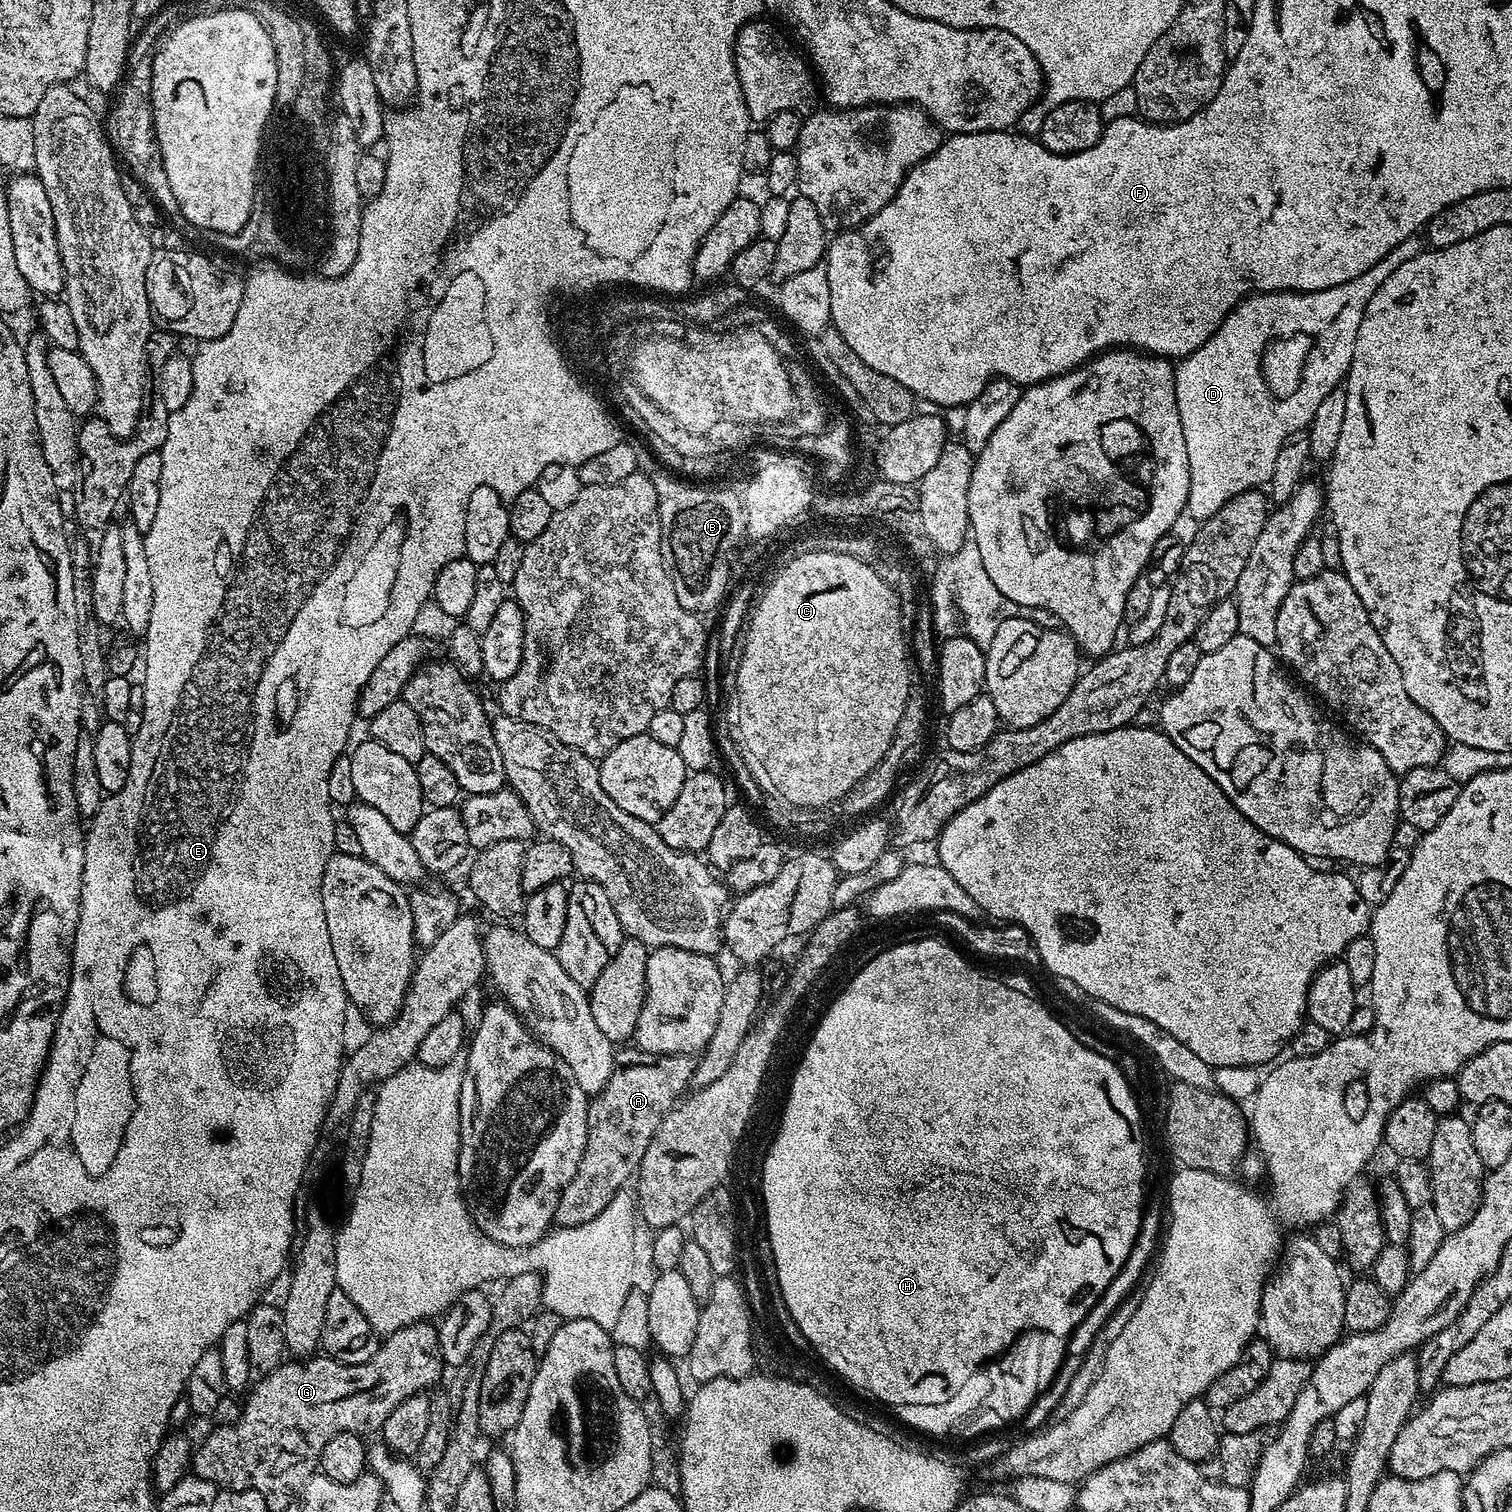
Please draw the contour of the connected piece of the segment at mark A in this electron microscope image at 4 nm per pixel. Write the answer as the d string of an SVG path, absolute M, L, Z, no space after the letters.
M639 1050L623 1051L617 1051L618 1067L608 1085L599 1096L591 1097L586 1150L576 1171L578 1178L572 1179L574 1186L567 1184L560 1196L562 1206L556 1207L557 1225L566 1222L569 1228L576 1226L576 1222L590 1222L590 1218L598 1218L610 1206L610 1198L637 1175L646 1146L650 1146L666 1114L689 1091L697 1063L692 1056L652 1056Z

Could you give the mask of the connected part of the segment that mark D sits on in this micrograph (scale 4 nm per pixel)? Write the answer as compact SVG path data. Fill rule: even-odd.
M1419 235L1406 238L1406 242L1402 242L1390 254L1386 254L1386 258L1374 262L1374 266L1370 266L1366 274L1358 274L1358 278L1350 278L1350 282L1342 282L1342 286L1330 286L1330 290L1318 290L1317 292L1253 291L1251 296L1245 296L1240 303L1230 309L1224 321L1218 326L1218 330L1214 330L1214 334L1201 348L1183 357L1175 365L1178 418L1182 418L1182 434L1186 438L1186 458L1190 458L1190 494L1186 509L1189 517L1192 515L1196 522L1208 520L1214 514L1218 514L1218 510L1222 510L1222 506L1230 498L1243 492L1263 489L1271 481L1274 474L1274 462L1278 459L1278 450L1282 450L1282 442L1286 442L1290 434L1305 431L1308 423L1314 418L1314 410L1318 410L1318 405L1322 403L1322 398L1326 398L1330 390L1341 387L1342 381L1347 377L1348 367L1354 358L1354 342L1358 338L1358 326L1362 326L1362 314L1366 314L1366 306L1370 298L1374 298L1378 286L1382 286L1382 282L1386 282L1386 278L1390 278L1390 274L1394 274L1394 270L1398 270L1402 262L1414 258L1418 253L1425 251L1425 248L1425 241Z

